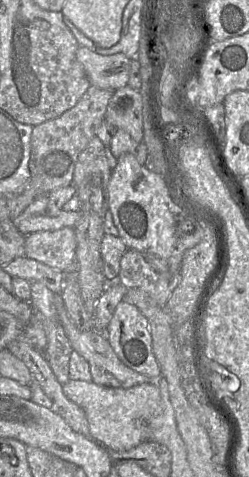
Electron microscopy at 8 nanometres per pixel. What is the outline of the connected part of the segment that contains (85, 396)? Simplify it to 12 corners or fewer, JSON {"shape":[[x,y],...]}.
{"shape":[[70,379],[65,396],[108,451],[145,441],[162,413],[159,388],[104,387]]}

